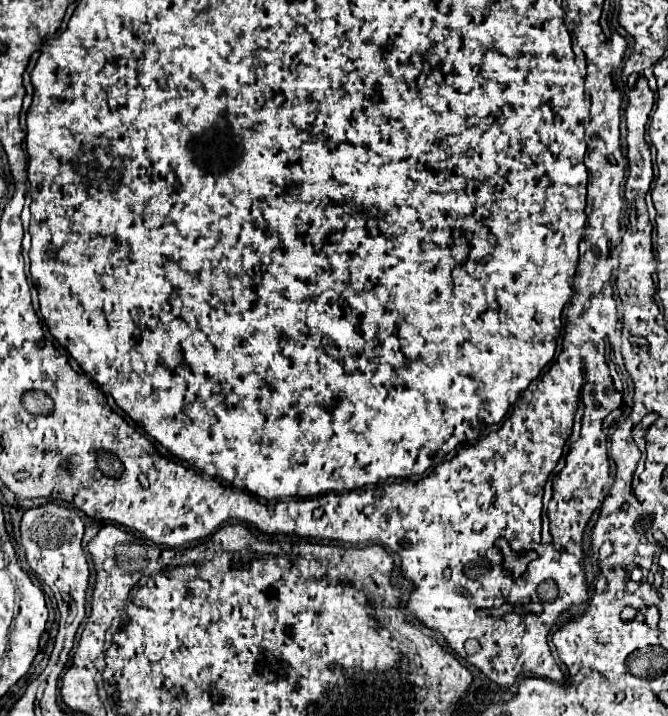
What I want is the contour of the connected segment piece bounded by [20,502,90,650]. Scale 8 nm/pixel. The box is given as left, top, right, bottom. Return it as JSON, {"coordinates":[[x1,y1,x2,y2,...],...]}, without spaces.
{"coordinates":[[46,502,36,508,30,508,22,518,22,546,26,560,35,574,52,588,54,598,60,610,60,624,58,624,58,646,70,650,74,640,74,632,78,630,80,620,84,618,84,596,88,588,88,562,80,542,82,542,85,526,74,508,62,506,58,502]]}

